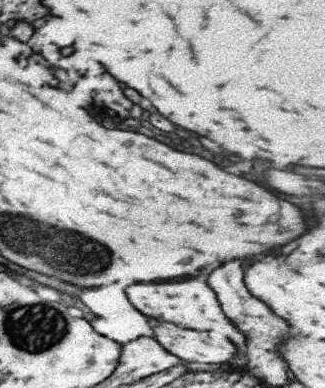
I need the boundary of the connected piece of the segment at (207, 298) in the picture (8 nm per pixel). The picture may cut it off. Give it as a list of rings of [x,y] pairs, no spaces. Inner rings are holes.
[[[184,278],[184,280],[176,280],[176,282],[162,282],[162,284],[134,284],[134,286],[126,288],[126,296],[128,296],[128,300],[130,300],[134,308],[139,309],[142,314],[146,314],[146,318],[158,318],[158,320],[164,320],[164,322],[182,325],[187,329],[197,331],[210,330],[226,336],[238,348],[236,358],[232,359],[230,363],[240,366],[246,364],[244,336],[222,314],[214,290],[204,280],[200,280],[200,278]],[[237,356],[243,357],[239,359]]]

